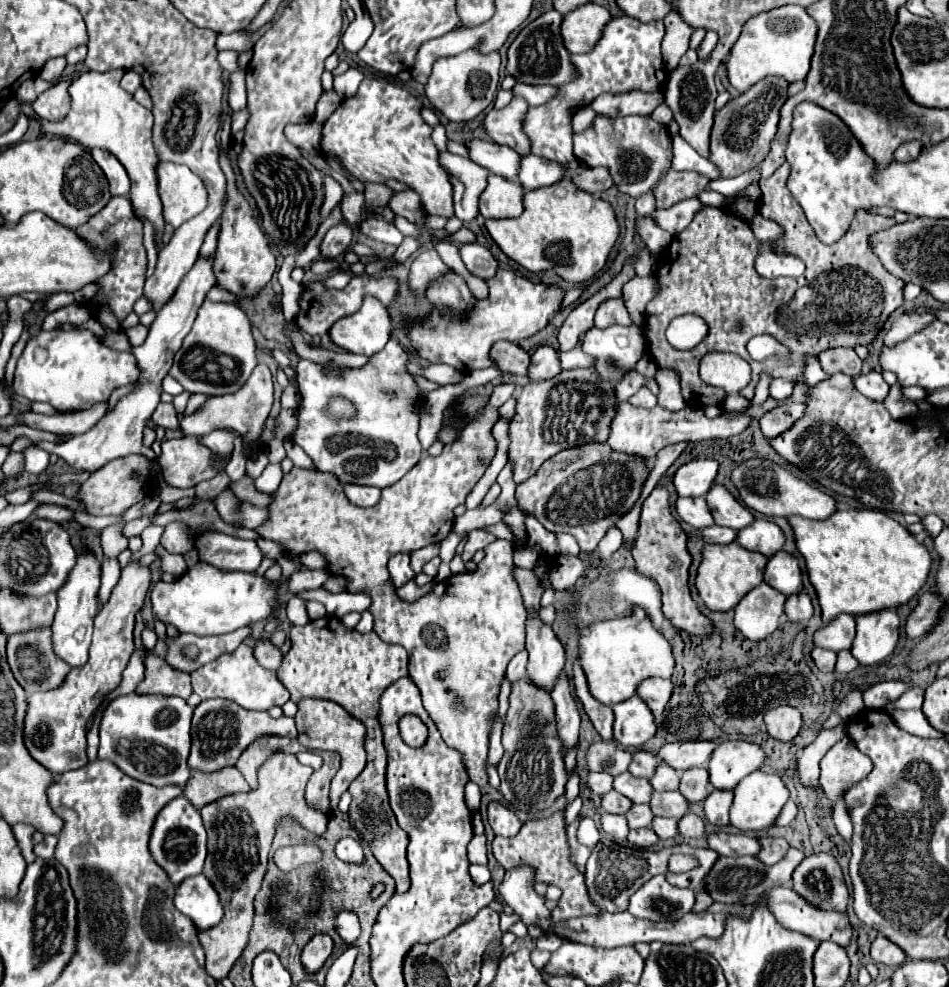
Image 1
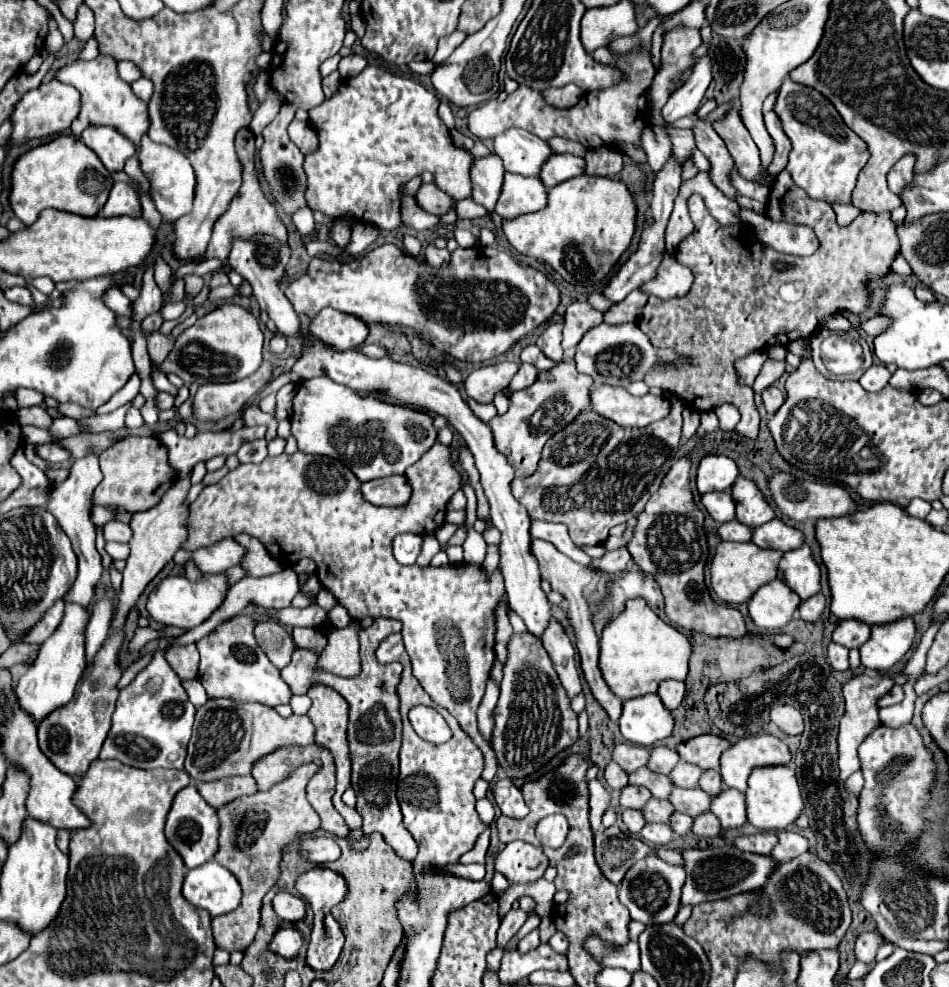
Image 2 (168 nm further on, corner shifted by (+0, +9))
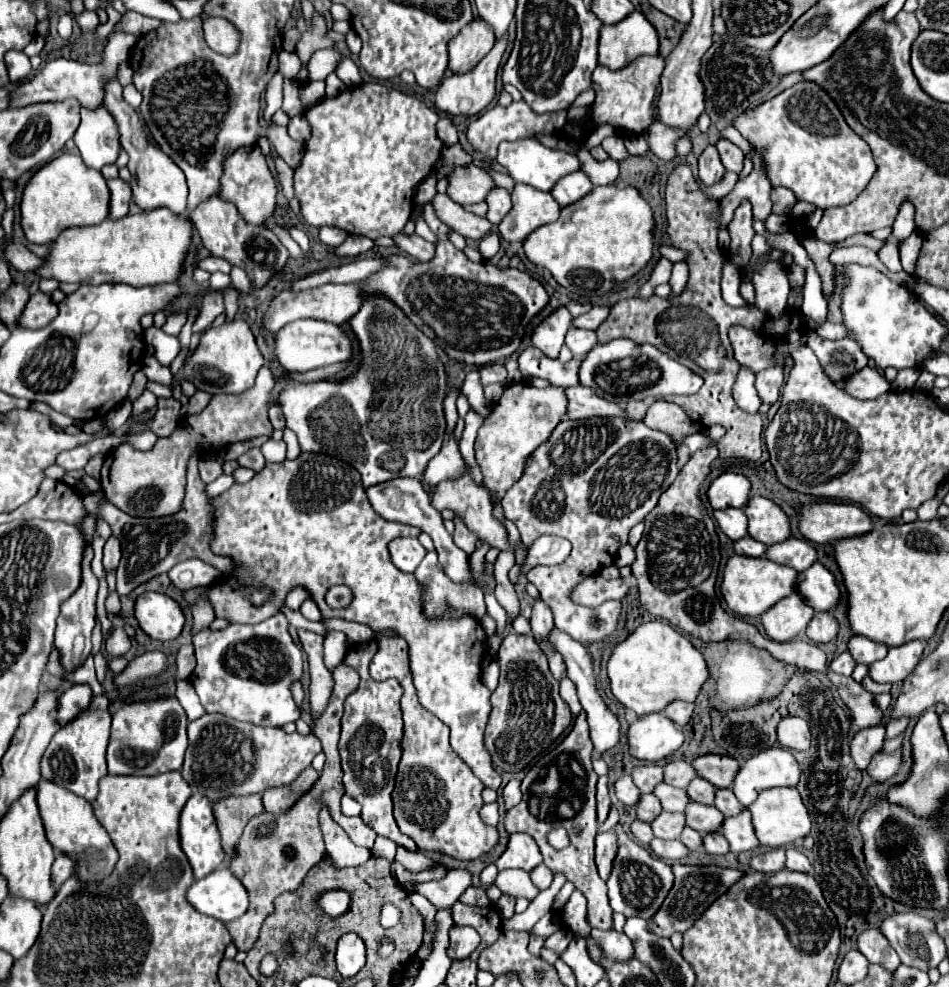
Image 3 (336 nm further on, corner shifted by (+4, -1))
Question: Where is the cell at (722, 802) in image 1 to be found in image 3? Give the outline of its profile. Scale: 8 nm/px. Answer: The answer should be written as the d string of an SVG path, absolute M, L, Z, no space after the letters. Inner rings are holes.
M744 809L734 817L726 817L722 821L722 835L730 843L730 851L742 853L758 847L758 839L754 835L752 823L750 823L750 811Z

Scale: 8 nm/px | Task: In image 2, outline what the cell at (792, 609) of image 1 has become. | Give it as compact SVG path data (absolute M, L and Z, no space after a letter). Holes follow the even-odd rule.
M818 593L818 595L802 601L802 605L800 605L798 611L800 611L800 617L802 617L804 621L816 623L816 621L820 621L820 617L822 617L822 613L824 613L824 607L826 607L826 599L824 599L822 593Z

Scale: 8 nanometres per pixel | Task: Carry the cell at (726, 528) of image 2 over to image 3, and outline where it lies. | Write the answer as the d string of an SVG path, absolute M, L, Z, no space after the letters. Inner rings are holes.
M742 537L738 541L734 541L734 551L738 555L748 555L748 557L764 557L766 553L766 545L758 543L752 537Z

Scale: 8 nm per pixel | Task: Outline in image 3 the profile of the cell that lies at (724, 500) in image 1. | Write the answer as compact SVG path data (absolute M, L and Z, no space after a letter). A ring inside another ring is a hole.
M752 495L744 507L744 513L748 517L748 535L752 539L774 545L790 537L790 521L774 501Z

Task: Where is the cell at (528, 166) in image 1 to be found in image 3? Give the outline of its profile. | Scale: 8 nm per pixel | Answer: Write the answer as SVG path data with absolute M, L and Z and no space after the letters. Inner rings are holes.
M574 171L564 175L550 191L550 195L558 201L558 205L566 207L578 199L582 199L592 189L592 181L584 171Z

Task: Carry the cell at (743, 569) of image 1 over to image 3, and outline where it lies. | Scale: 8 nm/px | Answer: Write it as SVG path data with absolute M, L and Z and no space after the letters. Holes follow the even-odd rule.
M732 555L726 561L724 575L722 575L722 597L728 605L728 609L742 617L758 617L766 609L770 609L774 603L778 603L782 597L788 597L796 591L796 575L792 567L772 563L768 559L756 559L756 557L744 557L744 555Z

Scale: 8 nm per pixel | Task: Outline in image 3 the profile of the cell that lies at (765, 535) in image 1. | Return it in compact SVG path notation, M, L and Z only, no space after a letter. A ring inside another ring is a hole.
M790 537L786 541L770 545L768 551L766 551L766 559L770 559L770 561L788 559L788 561L778 561L778 563L788 565L788 567L792 567L796 571L804 571L816 561L816 551L808 541ZM790 559L794 559L794 561L790 561Z

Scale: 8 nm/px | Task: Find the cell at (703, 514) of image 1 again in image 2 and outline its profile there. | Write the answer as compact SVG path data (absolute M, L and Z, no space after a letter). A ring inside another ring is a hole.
M714 491L714 493L702 495L702 505L718 523L728 523L736 519L736 503L728 491L722 491L722 493Z

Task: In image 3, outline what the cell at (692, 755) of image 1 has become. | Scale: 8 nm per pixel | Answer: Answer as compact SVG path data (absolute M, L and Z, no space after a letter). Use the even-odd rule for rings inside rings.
M706 753L692 761L692 767L698 775L702 775L706 781L710 781L716 787L730 787L734 773L738 771L740 763L726 755L714 755Z

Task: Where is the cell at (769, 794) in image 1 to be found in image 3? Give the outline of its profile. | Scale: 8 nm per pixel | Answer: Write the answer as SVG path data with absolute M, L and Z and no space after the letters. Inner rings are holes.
M774 787L766 789L758 795L758 799L748 807L752 813L752 825L756 831L756 837L760 845L776 849L776 847L790 847L798 839L806 837L810 833L812 821L808 815L808 809L804 807L800 793L794 787Z

